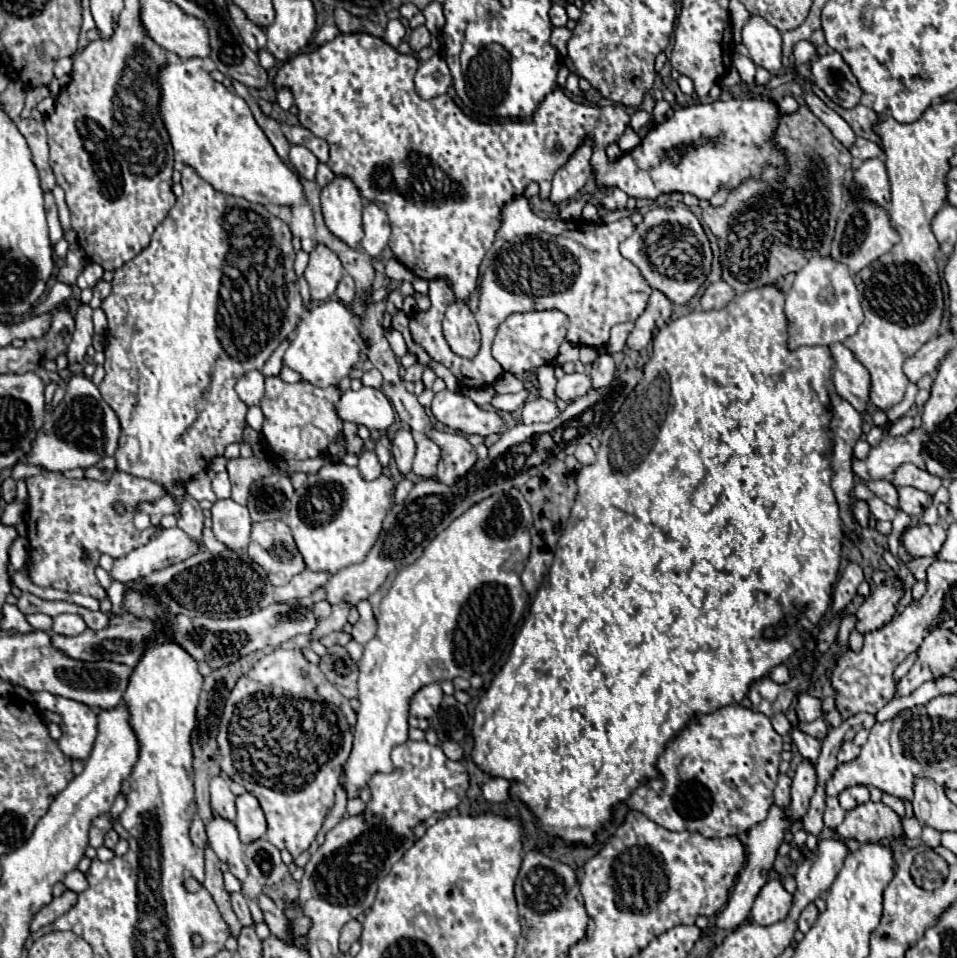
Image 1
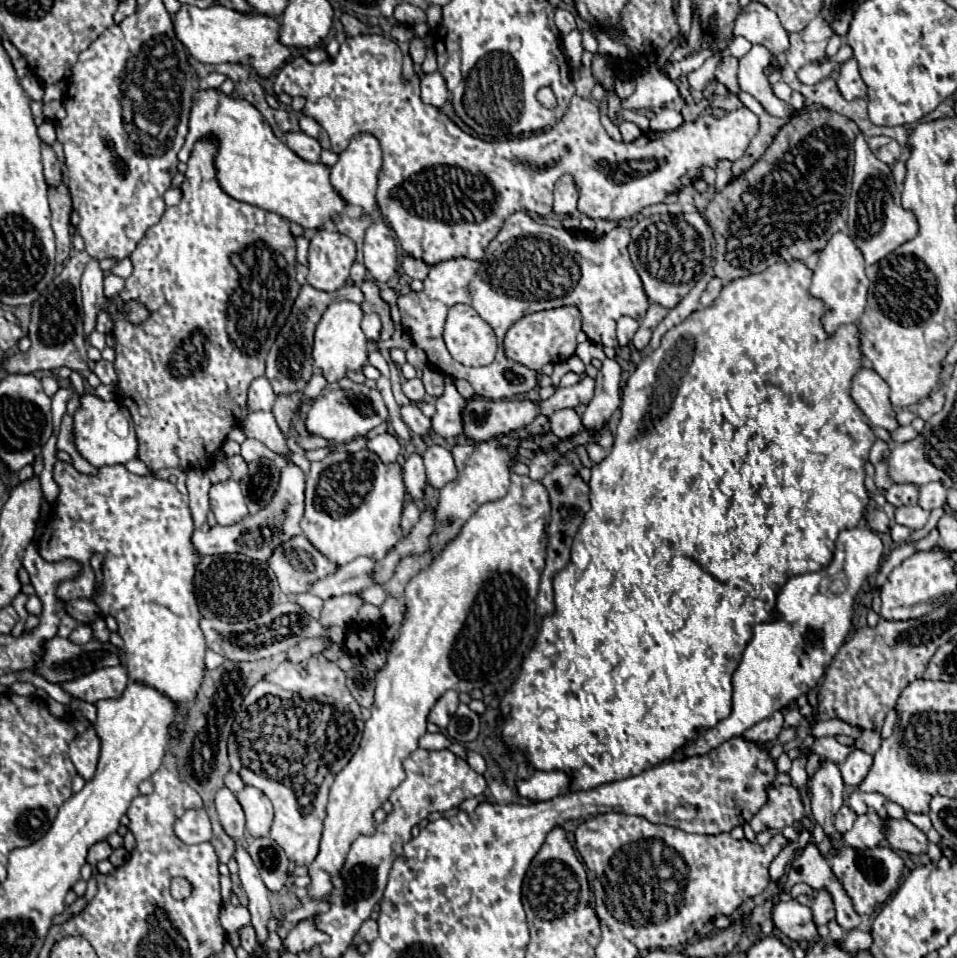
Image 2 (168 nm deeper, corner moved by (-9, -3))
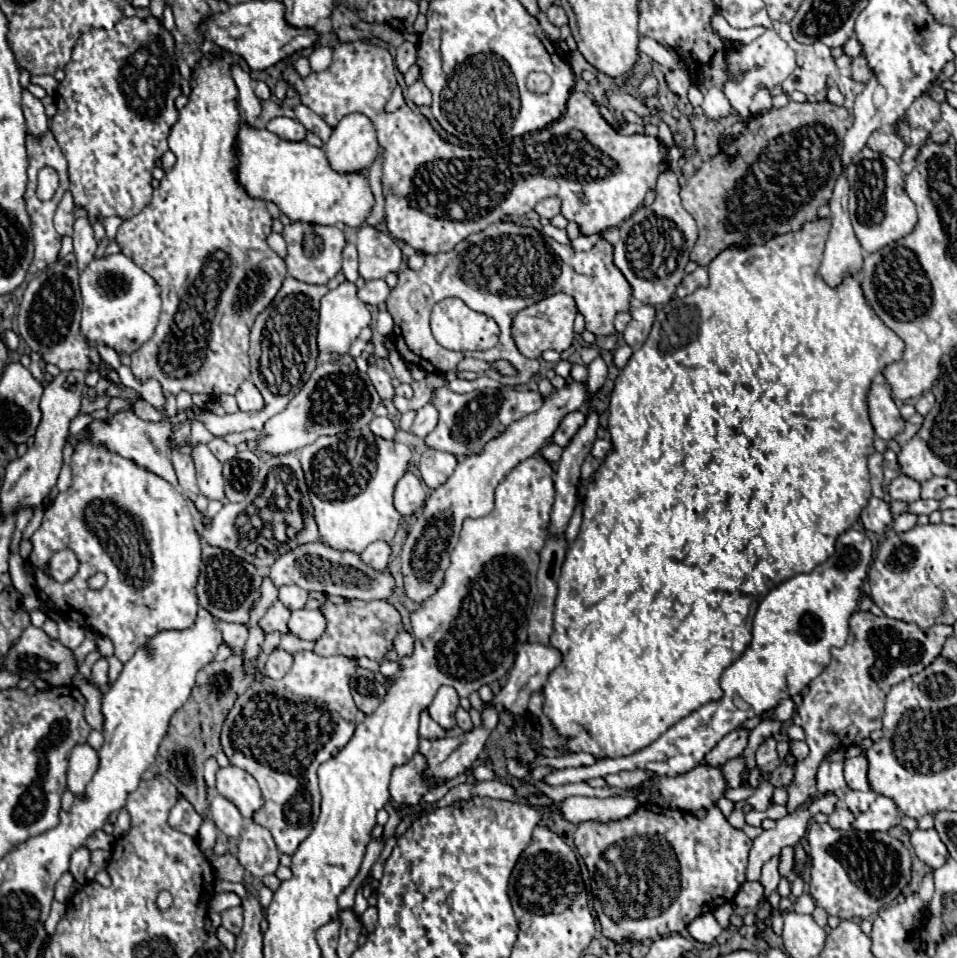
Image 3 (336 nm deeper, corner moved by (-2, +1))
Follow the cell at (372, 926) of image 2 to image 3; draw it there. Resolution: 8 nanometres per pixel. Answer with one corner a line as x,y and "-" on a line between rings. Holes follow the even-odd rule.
368,907
368,909
364,911
364,915
362,915
362,923
364,923
364,929
366,929
368,933
372,933
372,931
374,931
374,927
376,927
376,921
378,921
378,913
376,913
376,907

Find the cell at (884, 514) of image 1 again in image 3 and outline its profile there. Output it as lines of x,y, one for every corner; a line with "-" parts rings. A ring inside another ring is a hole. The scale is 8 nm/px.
916,501
916,503
912,503
910,505
910,511
912,513
916,513
916,515
922,515
922,513
926,513
926,515
930,515
932,511
938,511
940,509
940,501

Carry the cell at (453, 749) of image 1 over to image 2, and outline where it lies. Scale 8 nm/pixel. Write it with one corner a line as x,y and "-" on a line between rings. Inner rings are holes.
467,749
465,759
467,759
467,765
471,765
471,769
475,769
477,773
485,773
485,759
479,753

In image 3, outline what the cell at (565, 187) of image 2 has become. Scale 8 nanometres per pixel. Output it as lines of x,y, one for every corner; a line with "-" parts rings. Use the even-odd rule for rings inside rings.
548,197
548,199
540,201
540,203
534,207
534,211
536,211
540,217
550,219
550,217
554,217
554,215
560,213
560,199
558,199
558,197

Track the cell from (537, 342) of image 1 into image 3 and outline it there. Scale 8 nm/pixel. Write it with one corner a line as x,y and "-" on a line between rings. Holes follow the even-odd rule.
554,293
550,297
544,297
542,301
538,301
536,305
530,305
526,309
522,309
516,319
514,319
514,341
520,349
522,355
532,357
532,359
540,359
542,351
546,349
554,349
558,353
566,351
572,345
574,339
574,317
576,317
576,303
570,295
566,293

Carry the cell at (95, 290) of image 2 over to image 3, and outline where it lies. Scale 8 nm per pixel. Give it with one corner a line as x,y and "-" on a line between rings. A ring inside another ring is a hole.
74,209
74,233
72,233
72,243
74,243
74,253
78,257
78,267
84,269
88,261
92,261
96,253
96,237
92,231
92,223
88,221
88,213
84,209

